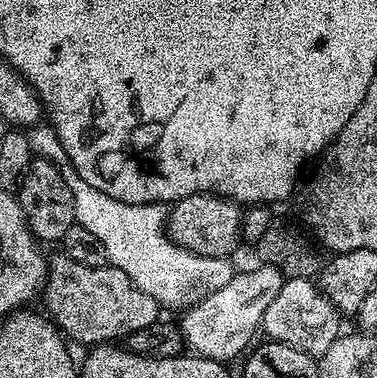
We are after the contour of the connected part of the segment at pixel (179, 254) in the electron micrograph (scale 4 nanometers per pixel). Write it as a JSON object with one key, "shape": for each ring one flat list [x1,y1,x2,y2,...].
{"shape":[[77,176,77,181,65,181,73,193,73,205,75,206,75,222,80,223,89,233,94,233,102,242,105,249,105,257,110,266,121,269,125,277,133,281,145,293,149,293,160,304,165,301,177,301,177,291,181,291,179,283,187,281,191,277,191,269,185,263,191,263,194,257,192,251,186,251,171,242,165,232,165,211,158,203,126,203,117,197,109,197,109,193,101,193,93,189,93,185,84,183,82,177]]}

